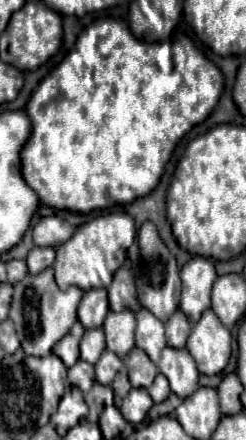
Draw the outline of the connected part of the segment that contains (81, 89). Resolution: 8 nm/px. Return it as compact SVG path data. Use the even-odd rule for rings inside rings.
M103 19L97 21L93 25L89 25L75 43L75 49L63 59L63 61L55 67L40 83L39 87L33 91L25 111L31 119L31 137L27 139L23 151L21 151L21 173L25 183L39 195L41 203L53 209L67 209L67 211L75 211L75 213L89 213L95 209L105 209L105 207L113 207L117 203L131 203L139 197L149 195L165 169L165 163L169 161L177 141L197 123L205 121L207 115L215 109L219 97L223 91L223 75L219 71L217 65L213 65L209 59L205 59L205 55L193 45L193 41L183 33L174 34L171 39L163 42L147 43L139 41L133 37L133 33L129 31L125 21L115 21L115 19Z

